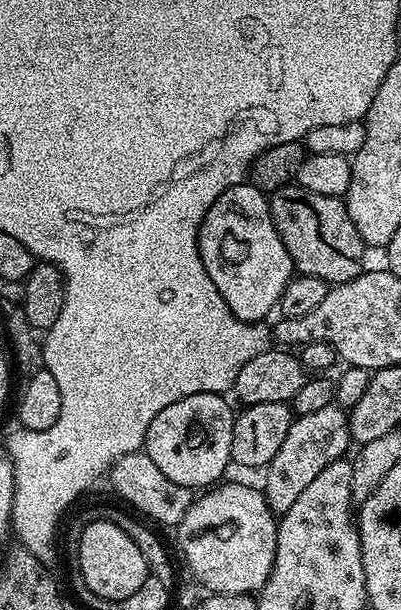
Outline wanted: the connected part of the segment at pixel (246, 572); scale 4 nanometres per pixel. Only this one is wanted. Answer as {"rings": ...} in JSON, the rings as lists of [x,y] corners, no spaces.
{"rings":[[[229,482],[215,485],[191,501],[188,512],[184,512],[176,527],[178,546],[186,557],[187,568],[207,586],[210,594],[254,594],[262,589],[272,572],[278,518],[261,489],[253,490],[242,482]]]}

